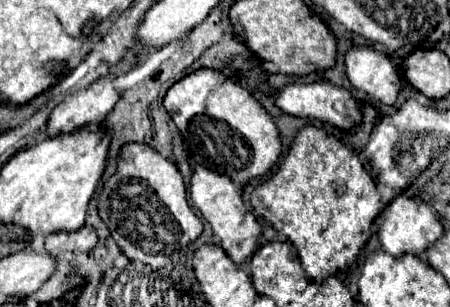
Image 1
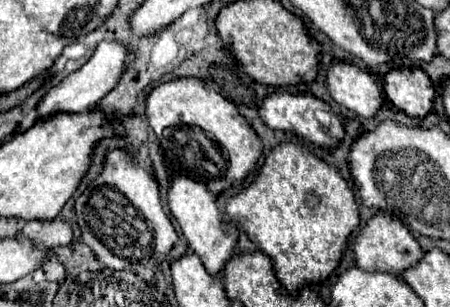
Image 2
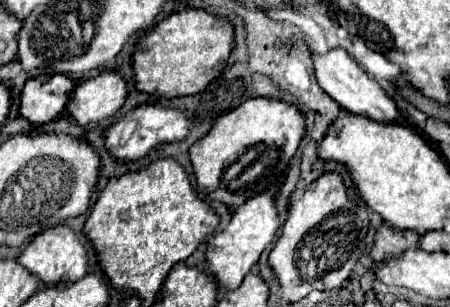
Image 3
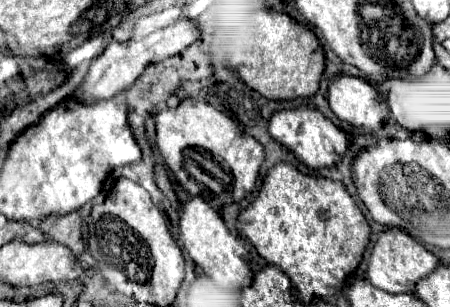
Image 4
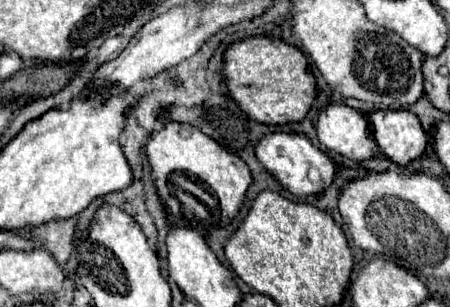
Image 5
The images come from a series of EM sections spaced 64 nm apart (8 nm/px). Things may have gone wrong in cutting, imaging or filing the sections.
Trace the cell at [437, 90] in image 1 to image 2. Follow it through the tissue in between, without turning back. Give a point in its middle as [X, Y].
[409, 90]

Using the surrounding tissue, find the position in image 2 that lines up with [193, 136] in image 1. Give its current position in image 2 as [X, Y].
[168, 140]

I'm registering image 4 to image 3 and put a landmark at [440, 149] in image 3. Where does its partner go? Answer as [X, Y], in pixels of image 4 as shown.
[9, 149]

